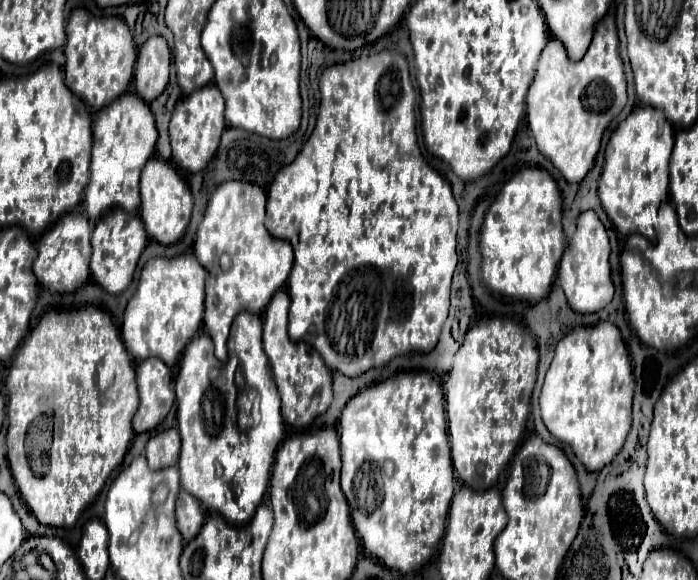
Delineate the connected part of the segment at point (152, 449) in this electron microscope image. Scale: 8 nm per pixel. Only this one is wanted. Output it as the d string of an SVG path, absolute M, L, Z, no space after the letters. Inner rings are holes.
M177 428L163 430L149 438L147 442L147 460L151 470L161 470L163 466L175 466L179 460L179 432Z

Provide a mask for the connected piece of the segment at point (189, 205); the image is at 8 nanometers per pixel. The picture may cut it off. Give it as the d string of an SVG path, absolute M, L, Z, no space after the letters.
M153 156L145 164L141 174L141 208L139 208L139 216L145 224L149 238L161 244L177 242L189 224L191 210L193 210L193 196L187 182L177 174L171 162Z

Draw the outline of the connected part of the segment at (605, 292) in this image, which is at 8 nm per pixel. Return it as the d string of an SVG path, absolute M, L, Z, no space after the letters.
M585 210L577 216L575 232L567 238L567 248L559 264L559 284L565 290L567 302L575 312L597 312L605 308L613 298L611 282L611 244L607 230L593 210Z

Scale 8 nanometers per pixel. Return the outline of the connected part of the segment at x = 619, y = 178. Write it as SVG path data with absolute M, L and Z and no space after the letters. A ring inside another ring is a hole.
M637 106L611 134L605 150L605 166L599 180L601 204L623 234L641 234L655 240L657 210L669 198L669 160L675 142L673 126L661 110L651 106Z

